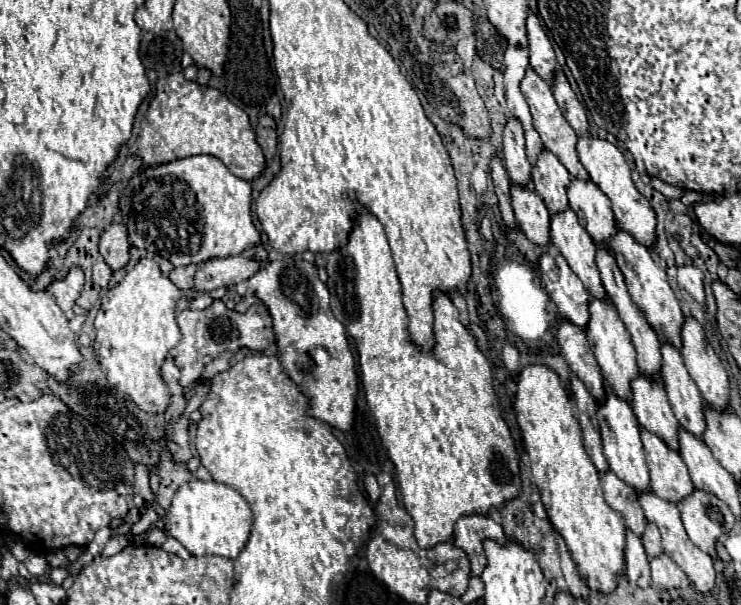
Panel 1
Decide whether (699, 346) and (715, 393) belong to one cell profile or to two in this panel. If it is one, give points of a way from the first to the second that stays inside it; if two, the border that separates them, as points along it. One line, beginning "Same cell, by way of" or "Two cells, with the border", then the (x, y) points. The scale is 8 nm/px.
Same cell, by way of (714, 387)

